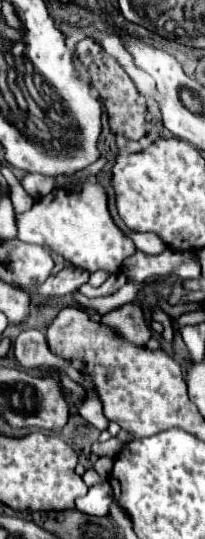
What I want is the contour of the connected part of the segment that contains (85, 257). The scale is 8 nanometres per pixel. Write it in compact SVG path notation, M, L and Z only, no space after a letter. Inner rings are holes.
M80 181L76 185L80 193L74 193L70 189L54 189L44 199L36 201L30 211L16 213L16 239L22 243L42 245L62 255L74 267L86 269L90 273L98 269L118 273L120 263L136 251L134 243L126 239L122 231L112 223L106 209L104 189L90 181Z

